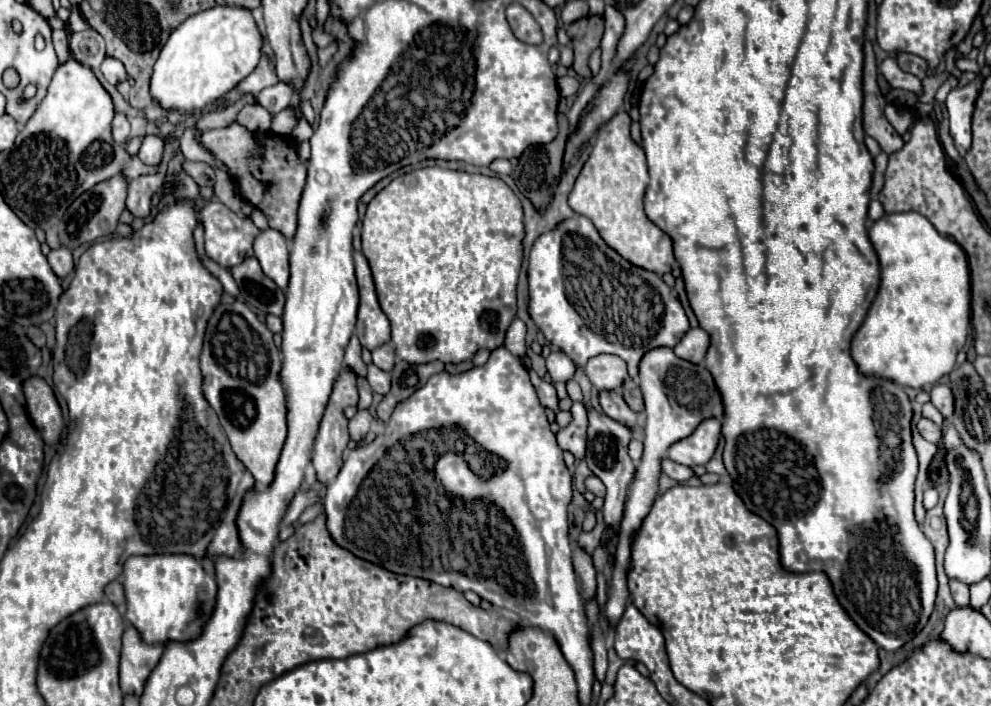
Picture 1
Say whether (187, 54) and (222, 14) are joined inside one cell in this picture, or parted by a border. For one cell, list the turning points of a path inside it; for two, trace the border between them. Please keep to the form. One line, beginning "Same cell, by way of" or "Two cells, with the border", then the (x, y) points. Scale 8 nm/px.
Same cell, by way of (196, 31)

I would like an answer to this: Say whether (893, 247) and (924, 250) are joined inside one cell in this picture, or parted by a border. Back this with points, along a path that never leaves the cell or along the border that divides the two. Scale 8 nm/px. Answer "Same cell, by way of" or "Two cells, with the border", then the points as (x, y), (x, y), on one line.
Same cell, by way of (908, 247)

